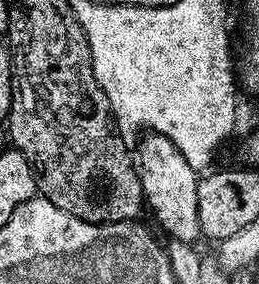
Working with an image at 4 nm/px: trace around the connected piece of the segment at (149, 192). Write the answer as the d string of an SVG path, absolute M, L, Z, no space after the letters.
M147 134L144 137L139 144L139 152L137 148L137 167L146 207L149 212L151 208L156 222L168 232L171 240L195 244L201 236L197 218L197 190L200 181L197 170L185 162L182 154L164 136Z

